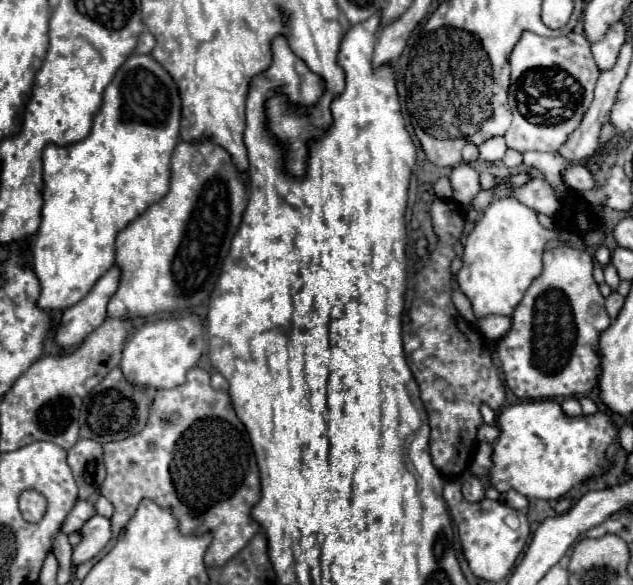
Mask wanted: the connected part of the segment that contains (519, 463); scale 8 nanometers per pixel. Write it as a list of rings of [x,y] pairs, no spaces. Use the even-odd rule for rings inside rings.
[[[536,400],[536,402],[520,402],[512,406],[504,406],[498,412],[498,430],[500,436],[492,444],[492,468],[488,472],[488,480],[492,488],[498,492],[516,490],[526,498],[544,498],[544,500],[558,500],[568,494],[572,486],[578,482],[592,478],[608,468],[606,462],[606,446],[614,442],[616,428],[608,414],[596,412],[594,416],[580,416],[568,418],[562,414],[562,408],[556,400]]]

